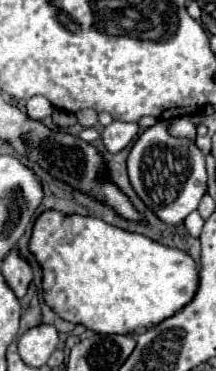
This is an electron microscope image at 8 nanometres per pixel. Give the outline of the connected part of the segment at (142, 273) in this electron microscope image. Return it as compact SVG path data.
M56 210L42 212L34 224L30 250L44 272L46 304L50 304L60 318L86 324L100 334L132 334L140 328L158 326L192 302L200 282L200 266L188 252L164 246L144 234L126 232L92 216L64 216Z

